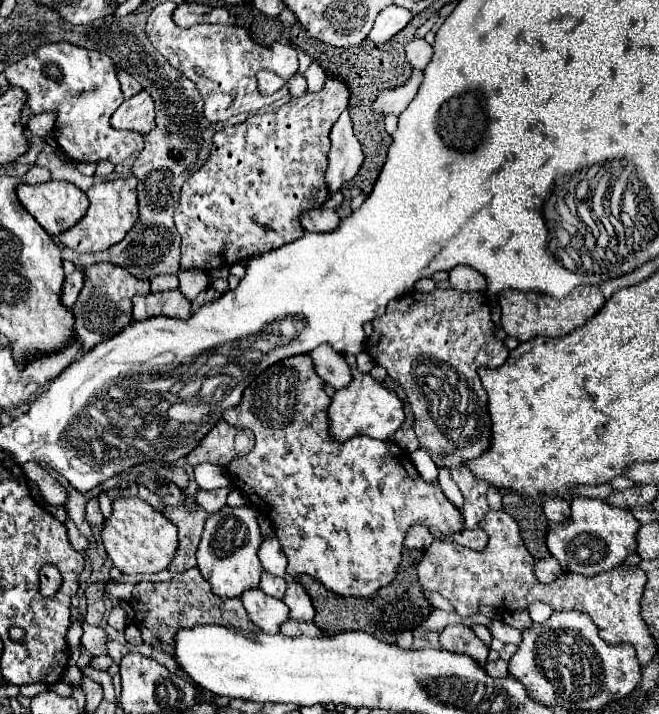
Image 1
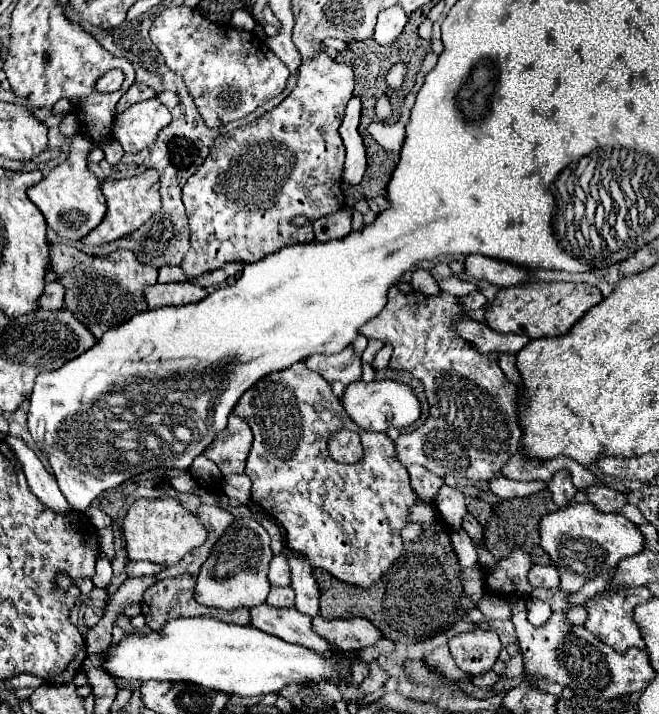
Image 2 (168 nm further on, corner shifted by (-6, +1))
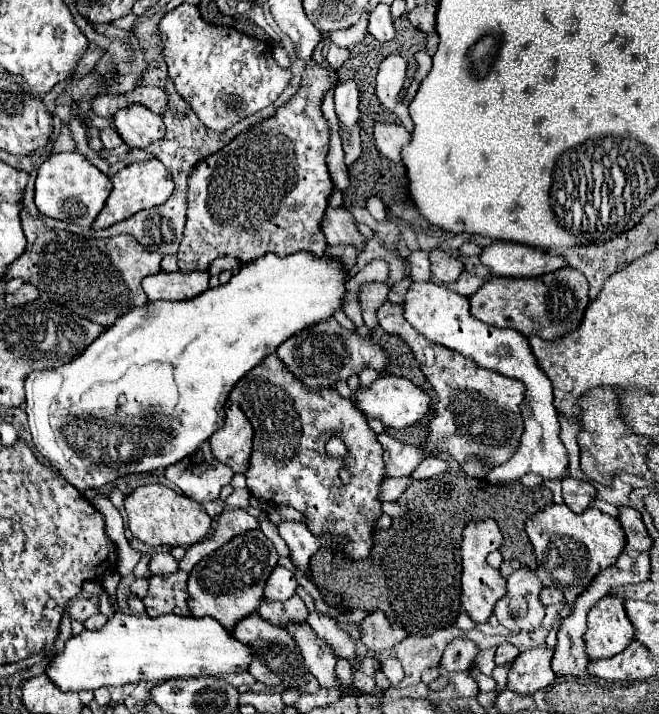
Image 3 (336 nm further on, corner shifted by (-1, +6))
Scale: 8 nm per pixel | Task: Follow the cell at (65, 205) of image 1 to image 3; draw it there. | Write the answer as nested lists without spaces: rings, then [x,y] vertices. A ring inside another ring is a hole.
[[[78,151],[54,153],[38,169],[34,201],[38,211],[48,217],[90,227],[98,213],[102,211],[110,191],[112,191],[110,177],[104,175],[98,167],[94,167],[82,153]]]

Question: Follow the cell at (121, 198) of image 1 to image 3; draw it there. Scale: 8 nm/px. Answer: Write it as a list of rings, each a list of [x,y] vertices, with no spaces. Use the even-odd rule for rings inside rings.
[[[150,159],[150,161],[140,161],[140,163],[132,163],[128,167],[124,167],[122,171],[118,171],[114,177],[112,177],[112,183],[114,183],[114,189],[104,205],[104,209],[100,211],[98,219],[94,221],[92,229],[94,231],[100,231],[100,229],[106,229],[114,223],[120,223],[128,217],[132,217],[134,213],[142,211],[142,209],[150,209],[150,207],[156,207],[156,205],[162,205],[170,199],[170,195],[174,193],[174,181],[172,181],[172,175],[170,171],[162,165],[162,161],[158,159]]]

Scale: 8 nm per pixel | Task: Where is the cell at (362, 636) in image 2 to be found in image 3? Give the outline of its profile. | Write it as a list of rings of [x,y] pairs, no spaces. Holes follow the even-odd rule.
[[[370,613],[362,623],[360,623],[360,629],[362,629],[362,641],[368,649],[374,649],[376,653],[384,651],[384,649],[390,649],[394,647],[396,643],[404,641],[408,637],[408,633],[400,627],[400,625],[394,625],[390,623],[384,613]]]

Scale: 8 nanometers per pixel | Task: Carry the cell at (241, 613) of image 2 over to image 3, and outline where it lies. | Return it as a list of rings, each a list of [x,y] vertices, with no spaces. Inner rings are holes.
[[[176,571],[170,575],[152,575],[148,595],[142,599],[146,613],[150,617],[166,613],[188,615],[186,579],[188,575],[184,571]]]

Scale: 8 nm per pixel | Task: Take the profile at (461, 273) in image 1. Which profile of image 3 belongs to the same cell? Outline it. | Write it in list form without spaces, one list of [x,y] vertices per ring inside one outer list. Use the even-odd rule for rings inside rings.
[[[506,241],[488,245],[480,259],[492,271],[492,275],[500,277],[538,277],[566,265],[562,255],[550,257],[550,253],[544,249],[532,249],[530,245]]]

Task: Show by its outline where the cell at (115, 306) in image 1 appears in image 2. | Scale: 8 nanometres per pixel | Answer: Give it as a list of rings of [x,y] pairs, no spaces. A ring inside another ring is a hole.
[[[53,244],[51,270],[57,272],[57,278],[67,286],[67,310],[71,310],[95,338],[101,338],[103,332],[121,326],[131,316],[147,310],[143,288],[157,282],[157,268],[143,266],[129,250],[117,250],[107,256],[87,256],[77,248]]]

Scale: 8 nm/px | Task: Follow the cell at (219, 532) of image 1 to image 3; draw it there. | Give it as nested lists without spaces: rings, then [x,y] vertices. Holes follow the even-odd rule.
[[[258,529],[236,537],[222,549],[214,551],[202,559],[188,577],[188,609],[192,617],[214,617],[224,629],[234,629],[234,625],[254,613],[262,601],[262,589],[268,575],[278,565],[280,555],[276,553],[272,541]]]

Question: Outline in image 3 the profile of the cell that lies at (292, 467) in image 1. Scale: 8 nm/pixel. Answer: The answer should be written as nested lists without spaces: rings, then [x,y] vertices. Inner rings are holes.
[[[274,353],[266,355],[260,365],[256,365],[252,371],[248,371],[248,373],[234,385],[234,389],[230,391],[230,399],[234,399],[234,401],[242,407],[242,411],[246,413],[246,417],[250,419],[250,423],[252,423],[252,427],[254,427],[254,451],[252,451],[252,459],[250,459],[250,469],[246,471],[246,481],[248,481],[250,493],[252,493],[254,497],[262,497],[262,499],[272,501],[272,503],[276,503],[276,505],[290,505],[290,507],[302,511],[304,517],[308,519],[308,529],[310,529],[316,537],[324,537],[326,533],[332,533],[332,535],[348,535],[348,537],[350,537],[350,543],[348,543],[348,545],[340,545],[340,547],[342,547],[346,553],[350,553],[350,557],[366,557],[366,553],[370,553],[370,545],[372,545],[374,521],[382,515],[382,509],[380,509],[382,503],[378,501],[378,493],[380,493],[380,483],[382,483],[382,479],[384,479],[384,461],[382,461],[382,447],[380,447],[378,441],[376,441],[376,433],[368,427],[364,413],[358,411],[350,399],[340,397],[336,389],[314,389],[314,391],[312,391],[312,389],[306,389],[304,385],[298,383],[296,377],[290,375],[290,371],[282,365],[282,361],[278,361],[278,357],[274,357]],[[334,431],[340,431],[340,433],[344,435],[344,441],[346,441],[346,447],[348,447],[348,457],[346,457],[346,461],[348,461],[348,465],[350,465],[350,469],[352,469],[352,481],[350,481],[348,485],[344,485],[344,483],[340,481],[340,477],[338,477],[338,469],[340,469],[342,461],[336,459],[336,457],[330,457],[330,455],[326,453],[326,449],[324,449],[326,439],[328,439]]]

